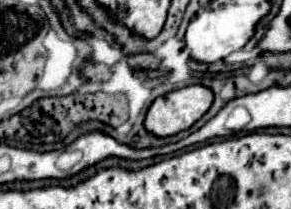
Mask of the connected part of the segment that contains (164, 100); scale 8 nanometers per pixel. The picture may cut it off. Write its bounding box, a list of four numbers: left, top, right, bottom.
[145,84,213,136]

